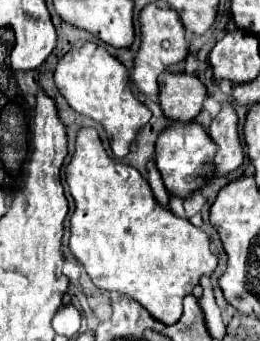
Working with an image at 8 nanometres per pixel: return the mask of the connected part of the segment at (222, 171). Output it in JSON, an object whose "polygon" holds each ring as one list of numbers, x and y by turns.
{"polygon":[[224,103,222,111,212,119,208,135,218,145,218,151,214,155,214,177,226,177,244,161,244,149,238,135,238,117,230,103]]}

